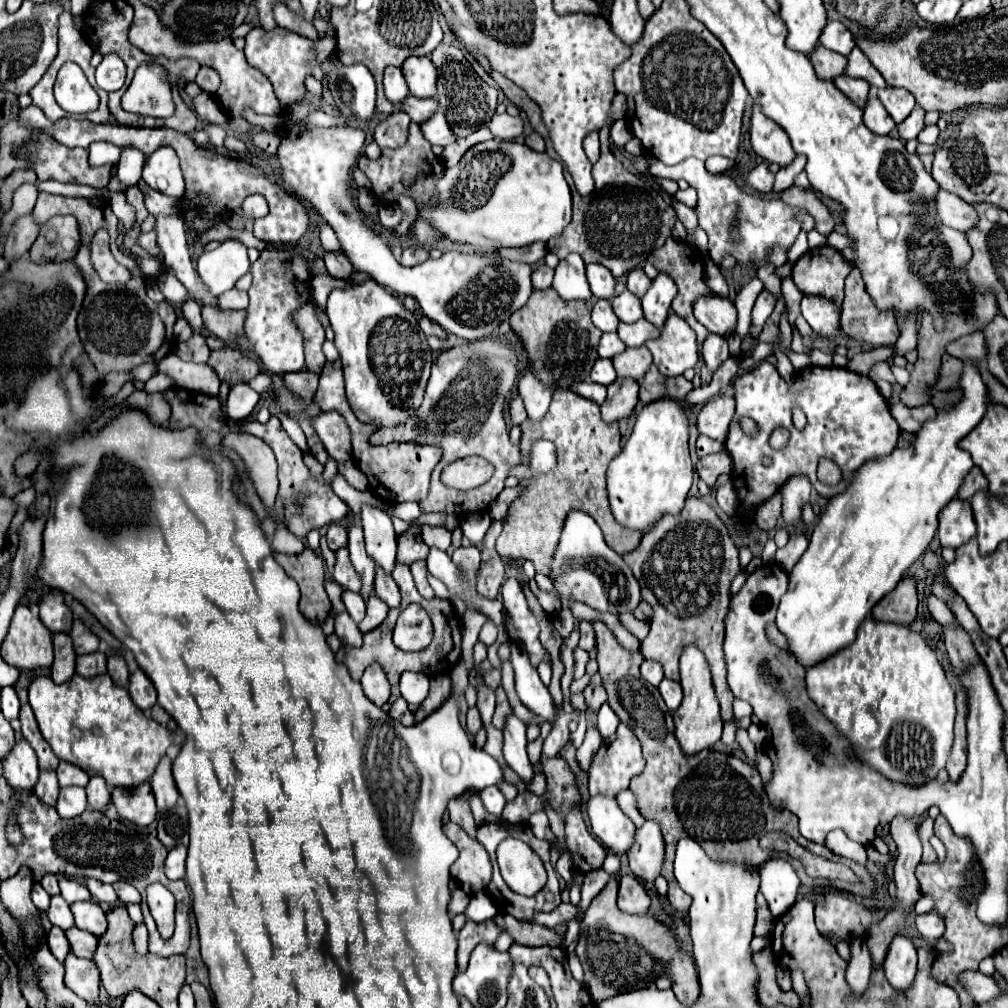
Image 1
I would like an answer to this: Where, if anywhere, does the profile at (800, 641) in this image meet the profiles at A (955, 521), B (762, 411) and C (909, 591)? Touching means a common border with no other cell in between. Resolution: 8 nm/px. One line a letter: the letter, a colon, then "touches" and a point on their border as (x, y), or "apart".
A: touches (939, 513)
B: touches (860, 468)
C: touches (886, 594)

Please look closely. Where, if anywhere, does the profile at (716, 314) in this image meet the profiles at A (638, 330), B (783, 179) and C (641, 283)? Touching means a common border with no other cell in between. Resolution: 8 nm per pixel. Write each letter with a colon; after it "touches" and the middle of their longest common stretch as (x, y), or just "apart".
A: apart
B: apart
C: apart

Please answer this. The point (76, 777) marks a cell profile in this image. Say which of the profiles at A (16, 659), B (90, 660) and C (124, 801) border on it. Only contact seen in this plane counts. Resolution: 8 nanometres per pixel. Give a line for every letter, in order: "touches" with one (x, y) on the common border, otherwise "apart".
A: apart
B: apart
C: apart

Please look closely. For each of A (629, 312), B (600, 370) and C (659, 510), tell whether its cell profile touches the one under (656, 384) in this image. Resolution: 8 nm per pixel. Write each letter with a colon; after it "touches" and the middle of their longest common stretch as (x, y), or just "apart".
A: apart
B: apart
C: touches (668, 397)

